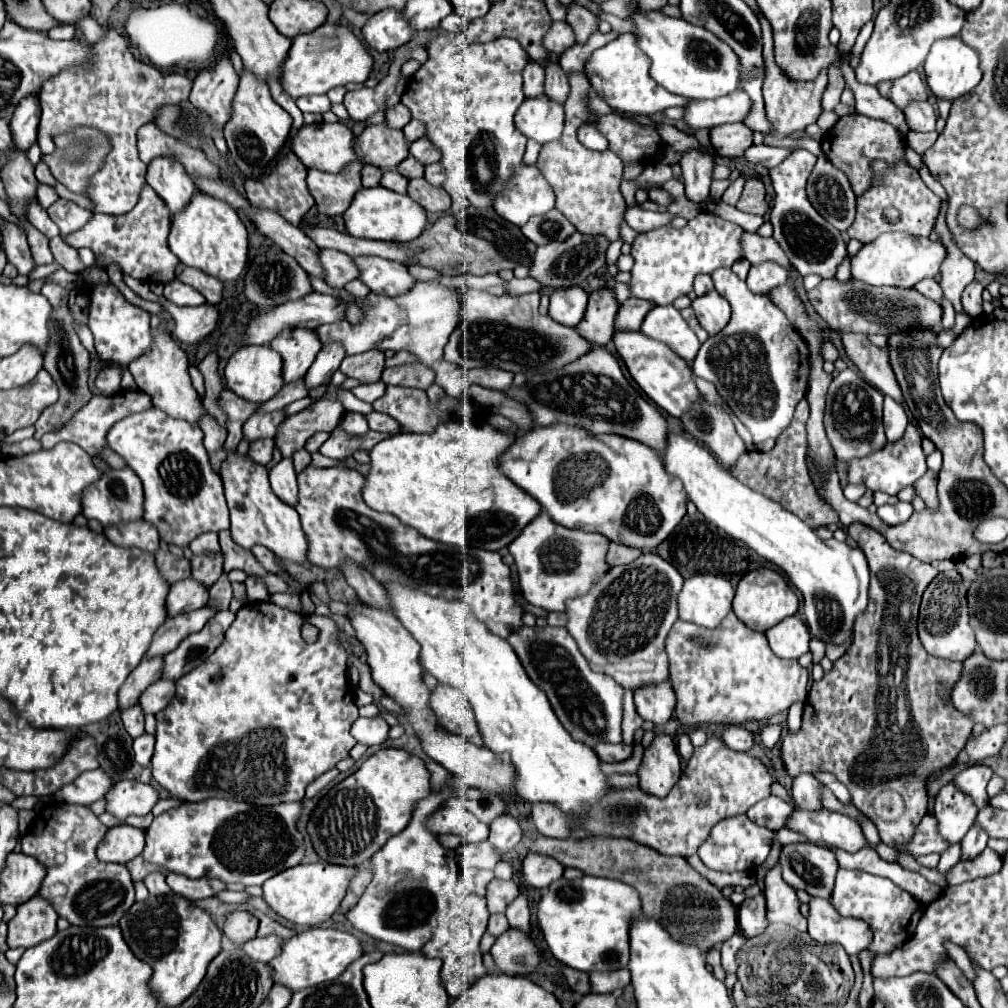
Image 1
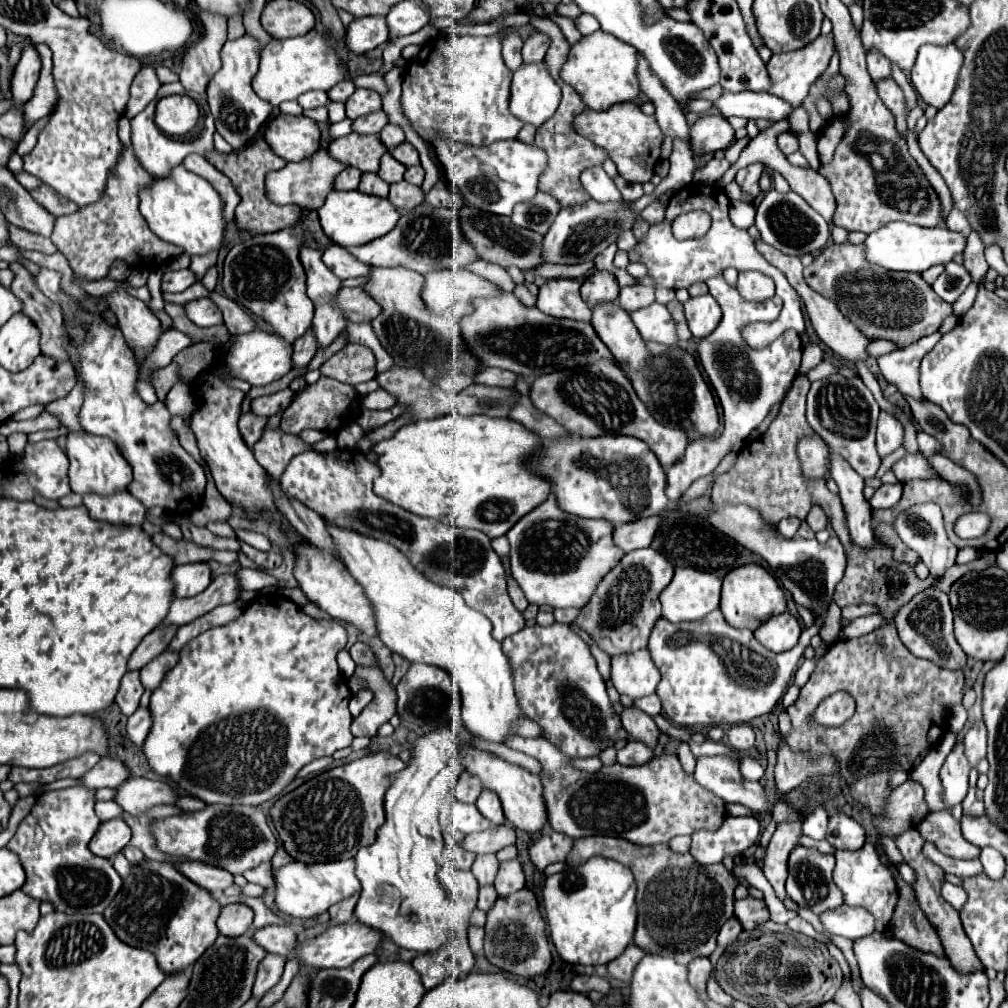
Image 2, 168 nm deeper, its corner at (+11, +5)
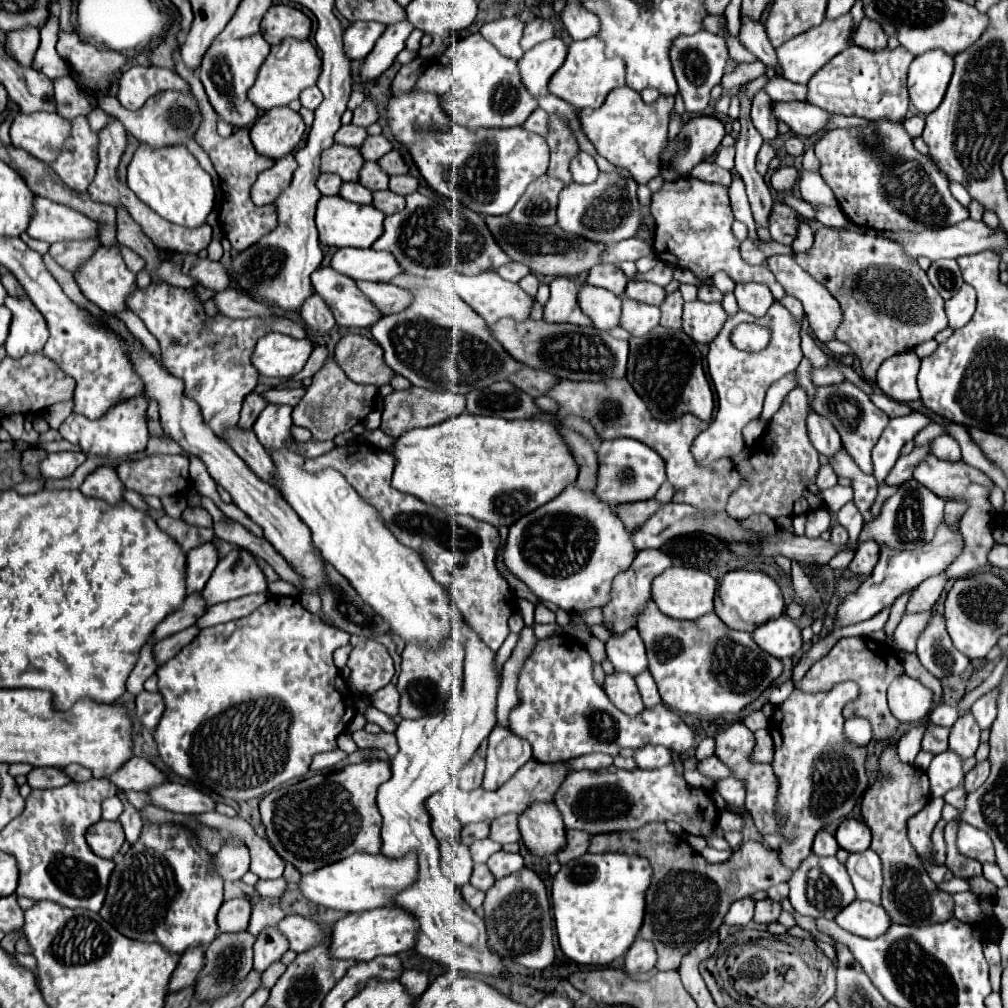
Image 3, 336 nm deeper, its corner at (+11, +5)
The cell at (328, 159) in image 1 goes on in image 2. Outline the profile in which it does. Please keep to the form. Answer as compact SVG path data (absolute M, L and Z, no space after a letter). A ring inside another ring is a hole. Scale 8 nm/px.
M278 115L264 133L276 155L286 161L310 159L320 149L320 127L304 115Z

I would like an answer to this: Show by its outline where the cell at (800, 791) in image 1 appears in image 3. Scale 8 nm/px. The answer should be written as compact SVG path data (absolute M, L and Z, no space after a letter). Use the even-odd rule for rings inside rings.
M826 829L820 831L814 839L814 845L812 845L812 853L814 855L822 855L822 857L834 857L838 853L838 843L834 839L834 835L830 835Z

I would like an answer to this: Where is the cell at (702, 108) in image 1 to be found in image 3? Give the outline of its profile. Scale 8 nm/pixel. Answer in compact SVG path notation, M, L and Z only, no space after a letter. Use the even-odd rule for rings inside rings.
M804 101L772 103L772 111L776 119L784 121L796 135L812 137L826 133L830 113L824 109L816 109L816 105L812 103L804 103Z

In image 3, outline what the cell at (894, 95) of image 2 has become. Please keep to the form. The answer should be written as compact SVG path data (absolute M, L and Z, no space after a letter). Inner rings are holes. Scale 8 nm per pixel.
M852 45L852 49L838 53L820 71L812 75L812 79L808 81L808 101L838 115L856 115L870 121L888 119L892 122L901 122L910 105L908 91L906 91L906 71L912 59L914 55L908 53L908 49L904 49L902 45L896 49L886 47L882 51L868 51L868 49L860 49L858 45Z

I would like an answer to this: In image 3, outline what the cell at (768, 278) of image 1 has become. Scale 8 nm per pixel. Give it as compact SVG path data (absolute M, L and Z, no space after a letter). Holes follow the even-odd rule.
M738 283L734 289L734 297L742 311L756 317L764 317L764 313L774 303L770 289L760 283Z

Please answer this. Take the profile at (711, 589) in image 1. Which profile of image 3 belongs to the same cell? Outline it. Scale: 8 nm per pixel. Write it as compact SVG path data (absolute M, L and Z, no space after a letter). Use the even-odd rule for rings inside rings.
M670 567L664 571L656 581L652 583L652 599L658 605L658 609L674 619L698 619L714 609L714 591L716 591L716 579L700 569L690 567Z

